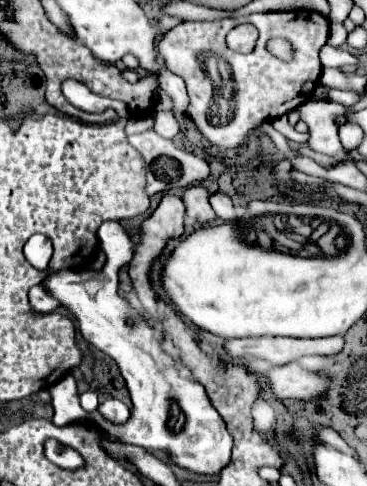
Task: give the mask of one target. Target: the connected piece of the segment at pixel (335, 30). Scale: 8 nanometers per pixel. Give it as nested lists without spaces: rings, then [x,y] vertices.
[[[333,23],[327,44],[331,45],[331,47],[341,47],[345,43],[345,39],[347,39],[345,27],[341,23]]]

